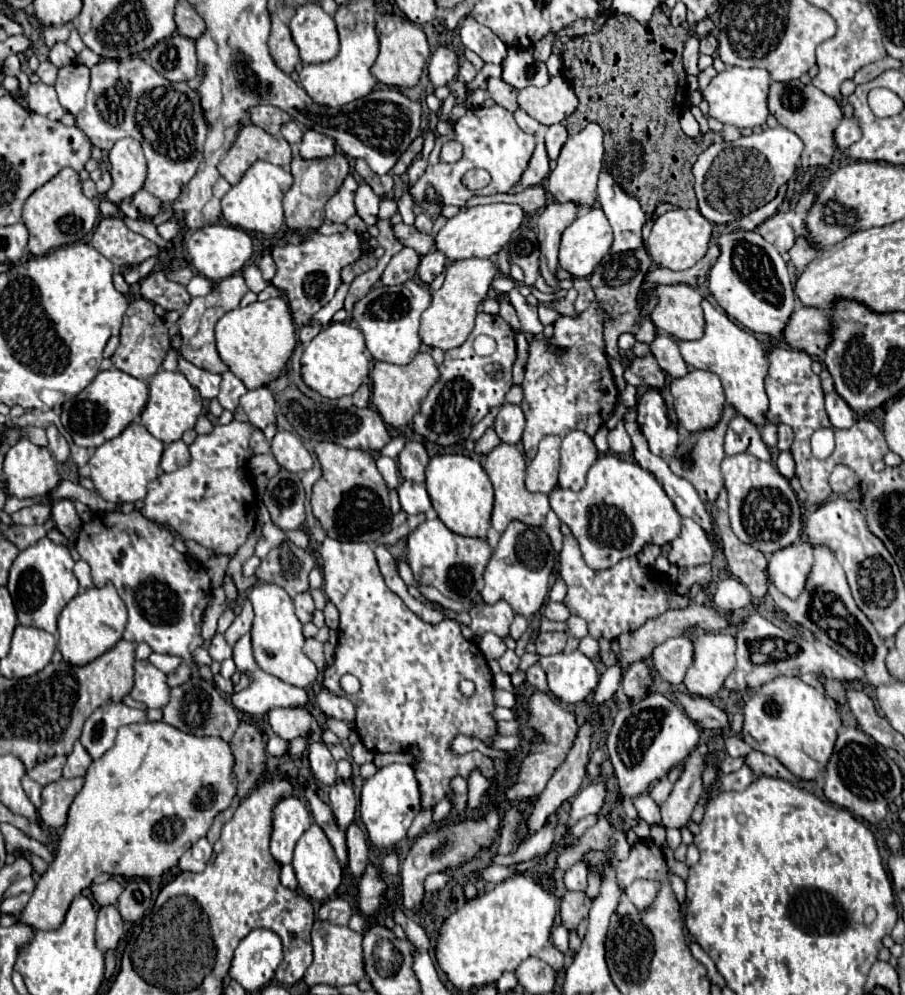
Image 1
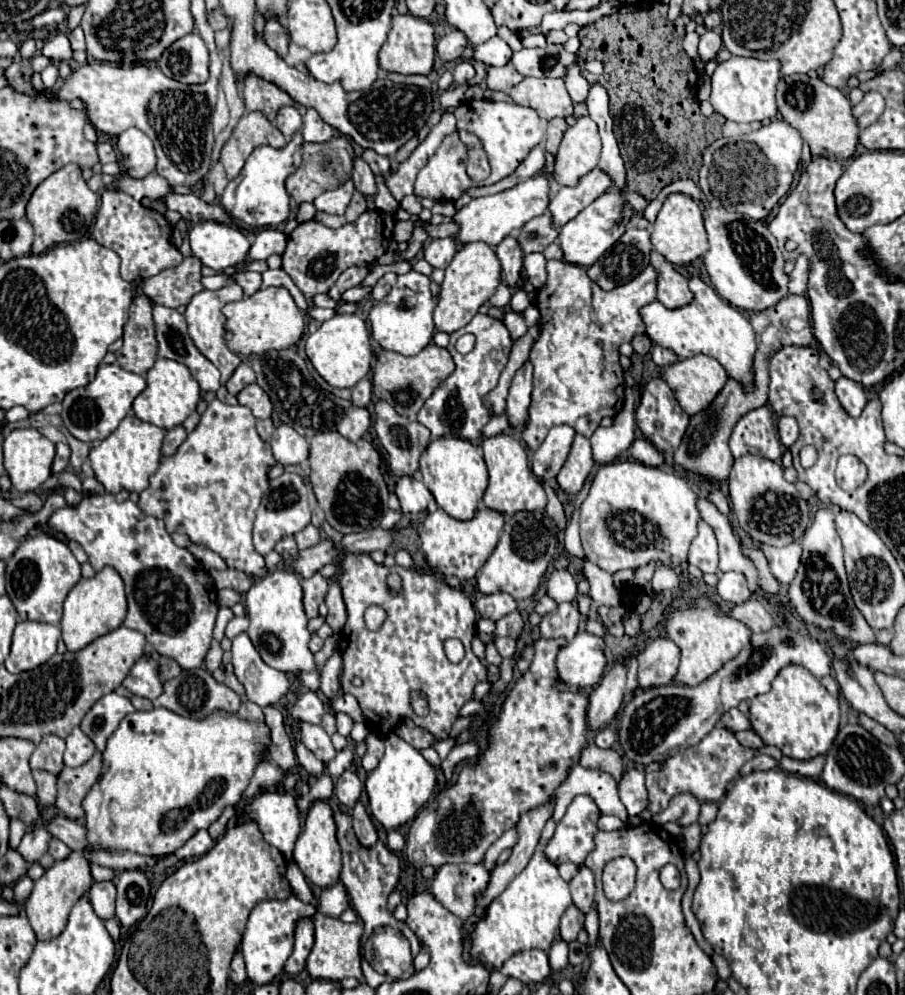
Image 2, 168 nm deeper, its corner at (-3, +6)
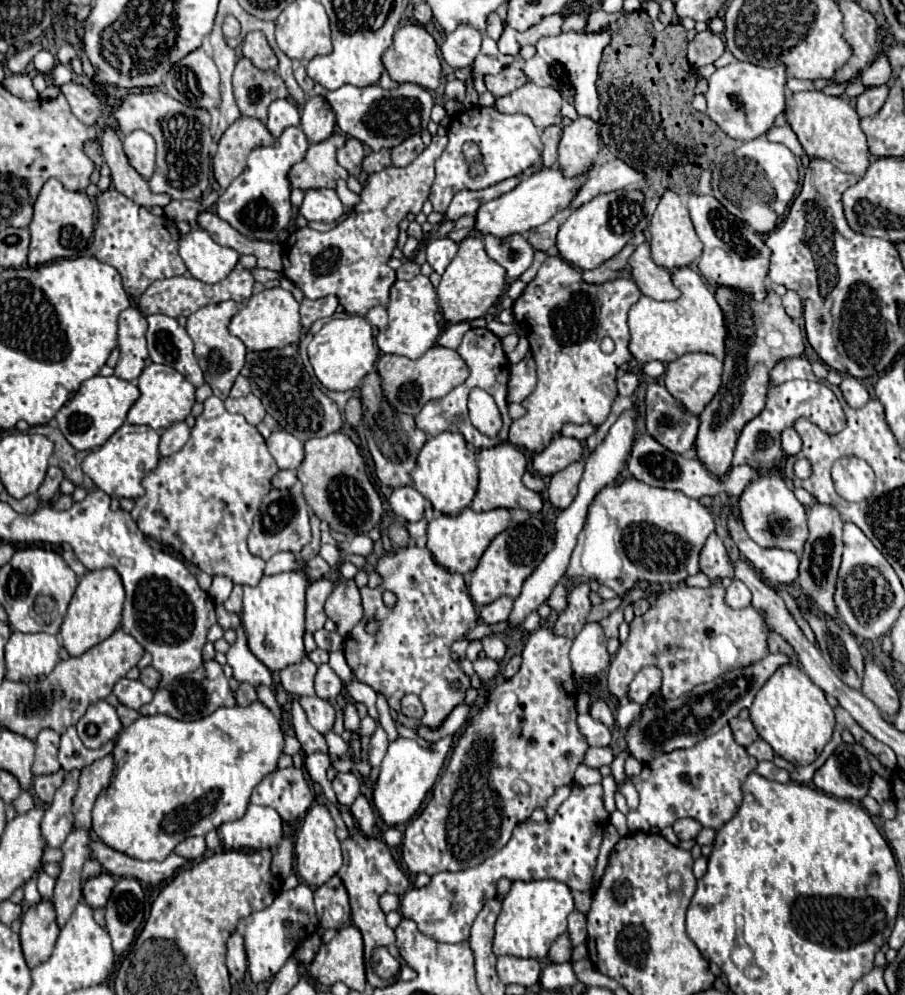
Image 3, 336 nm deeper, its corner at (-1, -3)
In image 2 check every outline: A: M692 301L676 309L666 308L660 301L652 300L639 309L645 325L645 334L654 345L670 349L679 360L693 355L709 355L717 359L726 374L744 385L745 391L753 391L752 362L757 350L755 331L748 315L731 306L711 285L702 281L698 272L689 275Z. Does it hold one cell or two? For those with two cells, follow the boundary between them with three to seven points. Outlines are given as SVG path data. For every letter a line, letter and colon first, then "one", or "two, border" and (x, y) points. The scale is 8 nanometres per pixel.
A: one

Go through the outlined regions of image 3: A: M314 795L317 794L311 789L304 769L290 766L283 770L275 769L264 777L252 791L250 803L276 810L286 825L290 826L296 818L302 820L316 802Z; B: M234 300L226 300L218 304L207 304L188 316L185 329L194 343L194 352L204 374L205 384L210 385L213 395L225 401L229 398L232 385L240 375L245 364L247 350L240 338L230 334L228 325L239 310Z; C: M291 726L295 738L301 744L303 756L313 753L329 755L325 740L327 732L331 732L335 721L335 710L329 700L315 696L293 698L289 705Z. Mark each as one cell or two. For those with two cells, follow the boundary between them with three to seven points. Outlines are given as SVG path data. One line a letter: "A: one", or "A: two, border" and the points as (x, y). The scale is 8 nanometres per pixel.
A: one
B: one
C: two, border (298, 698), (307, 721), (314, 728), (325, 734)

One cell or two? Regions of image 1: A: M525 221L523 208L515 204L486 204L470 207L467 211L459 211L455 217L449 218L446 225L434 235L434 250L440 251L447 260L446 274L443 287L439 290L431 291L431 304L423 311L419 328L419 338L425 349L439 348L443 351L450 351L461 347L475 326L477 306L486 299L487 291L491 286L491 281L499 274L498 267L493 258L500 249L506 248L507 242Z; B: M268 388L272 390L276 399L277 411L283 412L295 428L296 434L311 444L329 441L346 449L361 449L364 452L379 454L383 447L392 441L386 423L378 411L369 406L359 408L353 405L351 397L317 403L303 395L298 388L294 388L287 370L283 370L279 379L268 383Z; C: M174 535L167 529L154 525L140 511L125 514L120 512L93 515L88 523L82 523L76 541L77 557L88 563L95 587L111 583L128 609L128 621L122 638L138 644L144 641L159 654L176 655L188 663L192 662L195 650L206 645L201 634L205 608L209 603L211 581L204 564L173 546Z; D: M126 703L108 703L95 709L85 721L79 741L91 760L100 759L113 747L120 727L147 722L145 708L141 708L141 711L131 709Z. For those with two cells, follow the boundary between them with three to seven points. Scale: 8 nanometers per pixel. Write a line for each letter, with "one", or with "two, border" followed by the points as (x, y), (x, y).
A: two, border (492, 259), (472, 257), (447, 263)
B: one
C: one
D: one

